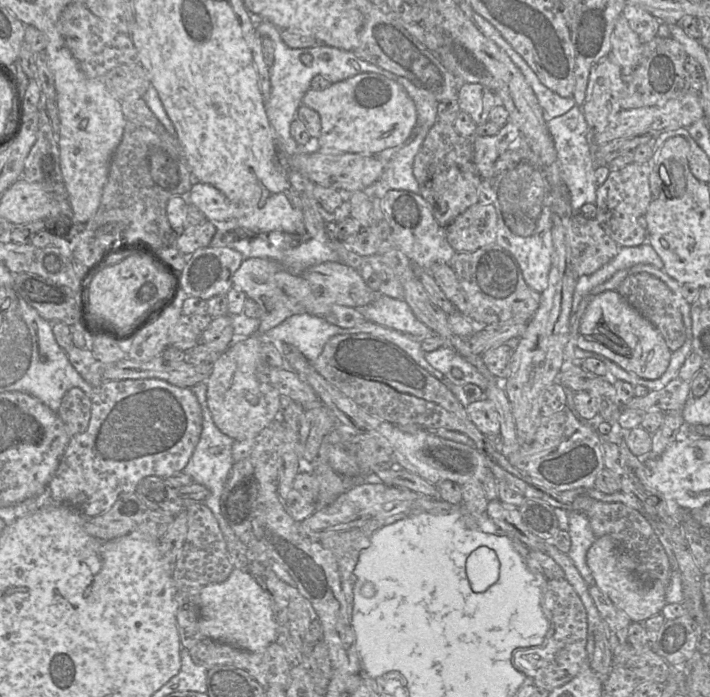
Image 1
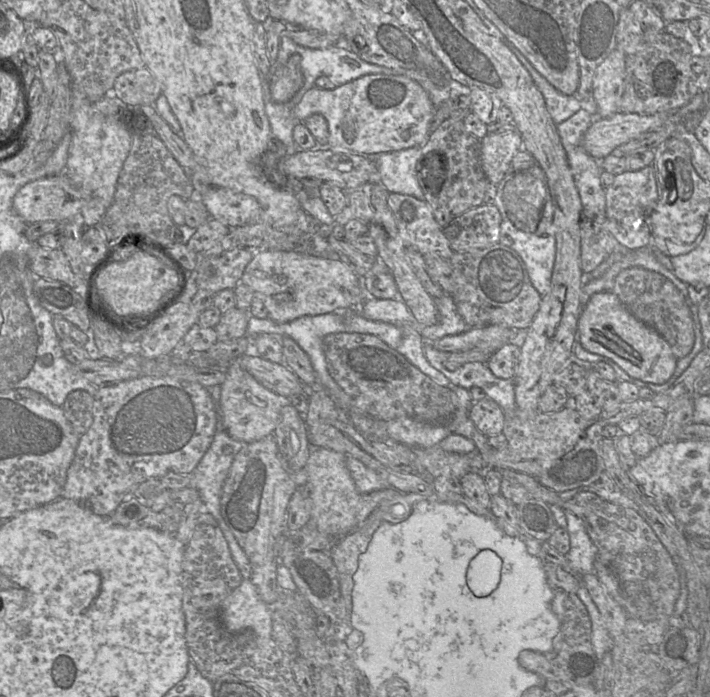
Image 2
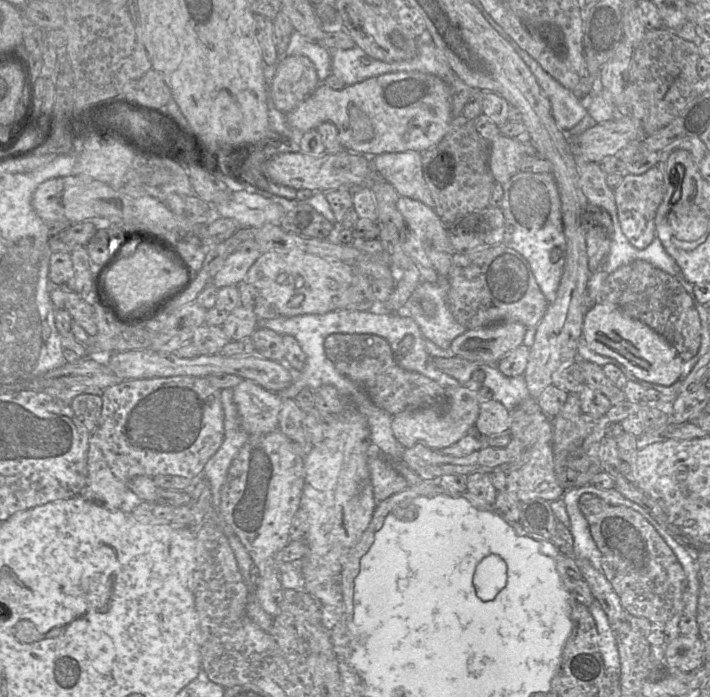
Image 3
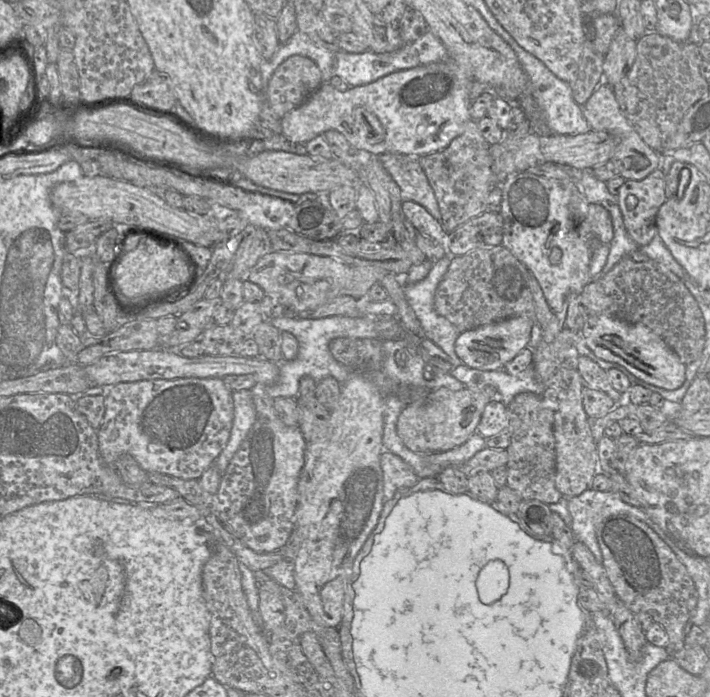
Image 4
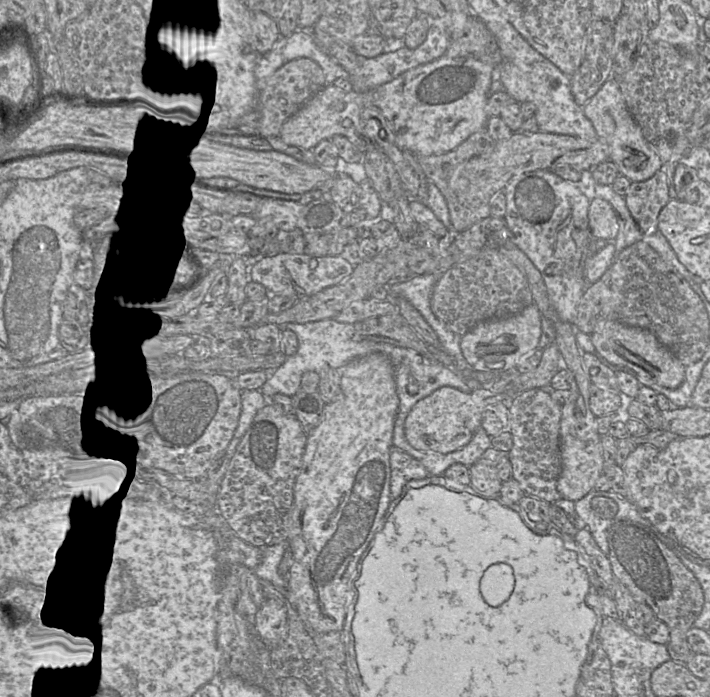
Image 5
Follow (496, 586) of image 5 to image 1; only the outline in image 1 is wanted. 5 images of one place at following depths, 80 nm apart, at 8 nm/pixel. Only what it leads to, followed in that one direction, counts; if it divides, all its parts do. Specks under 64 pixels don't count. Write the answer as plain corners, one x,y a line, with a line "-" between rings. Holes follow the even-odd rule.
482,546
471,552
466,560
466,575
476,593
486,591
499,578
500,563
492,549

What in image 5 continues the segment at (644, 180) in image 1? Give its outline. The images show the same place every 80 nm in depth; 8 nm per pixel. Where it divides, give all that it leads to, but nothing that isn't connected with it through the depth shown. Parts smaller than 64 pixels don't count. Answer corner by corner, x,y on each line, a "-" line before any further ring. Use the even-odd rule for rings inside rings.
660,169
645,181
632,182
625,200
640,230
646,235
655,233
659,213
670,201
666,174

